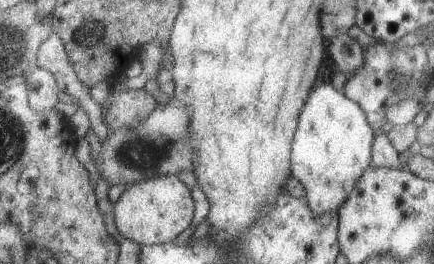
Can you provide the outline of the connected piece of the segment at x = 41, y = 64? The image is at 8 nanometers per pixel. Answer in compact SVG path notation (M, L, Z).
M54 31L50 37L36 49L35 67L45 69L54 75L58 91L68 93L78 101L84 103L90 99L90 88L82 85L65 49L61 37Z

